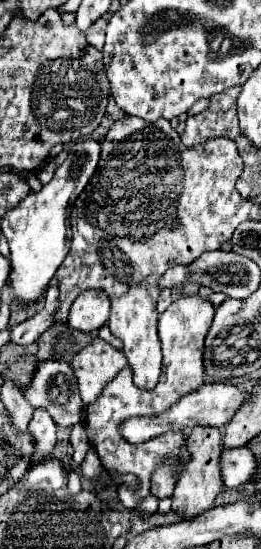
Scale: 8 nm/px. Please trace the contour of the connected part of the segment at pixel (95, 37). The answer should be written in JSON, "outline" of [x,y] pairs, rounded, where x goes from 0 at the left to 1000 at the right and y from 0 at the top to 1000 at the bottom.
{"outline":[[[391,29],[383,36],[368,36],[368,44],[352,44],[337,55],[330,55],[330,73],[368,84],[375,91],[391,91],[398,84],[398,55],[406,55],[406,29]]]}

